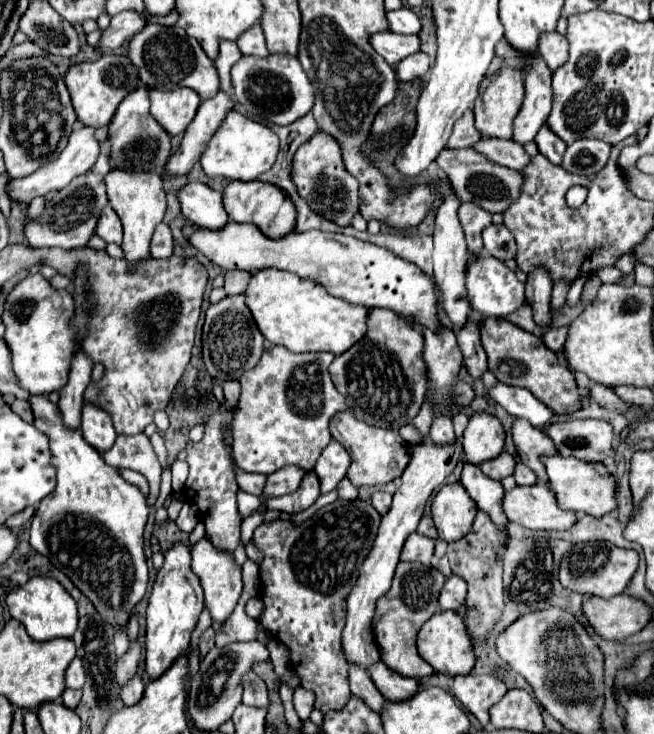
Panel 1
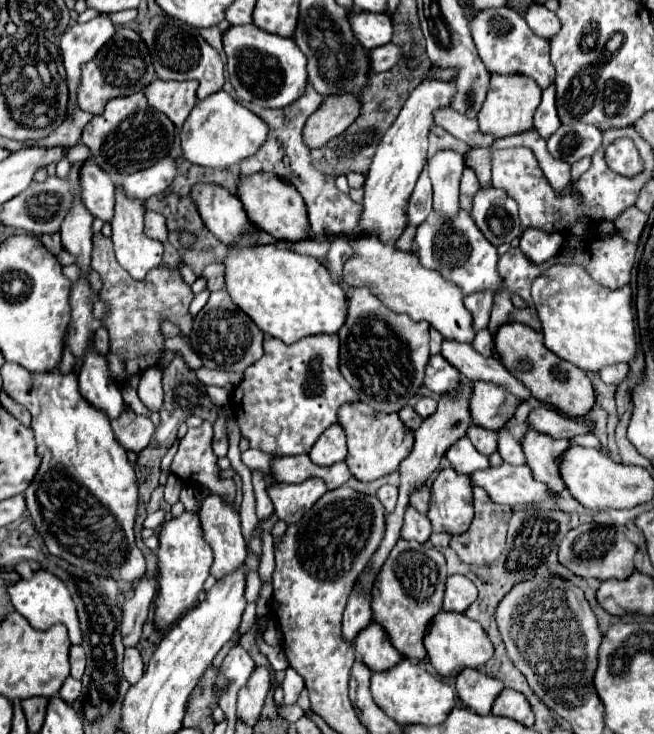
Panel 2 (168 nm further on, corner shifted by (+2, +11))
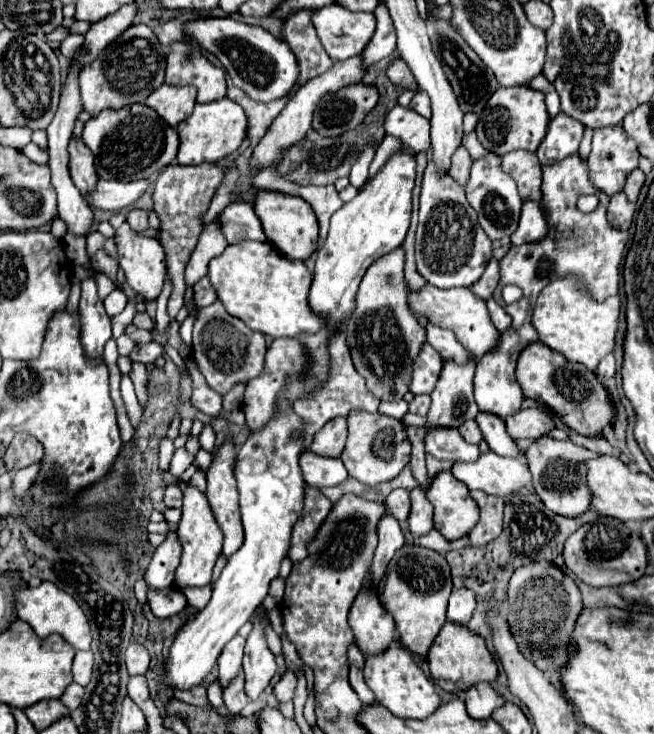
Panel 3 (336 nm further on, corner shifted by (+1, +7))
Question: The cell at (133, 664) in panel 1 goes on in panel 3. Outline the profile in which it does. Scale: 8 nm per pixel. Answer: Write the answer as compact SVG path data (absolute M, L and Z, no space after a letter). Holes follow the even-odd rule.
M169 525L167 539L155 549L153 559L145 571L145 583L149 591L167 589L173 585L173 575L179 565L179 557L181 557L181 545L177 545L175 525Z

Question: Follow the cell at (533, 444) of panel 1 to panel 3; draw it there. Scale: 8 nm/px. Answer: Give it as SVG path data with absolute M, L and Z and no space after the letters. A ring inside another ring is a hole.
M541 437L531 443L531 447L525 451L525 457L533 473L535 493L541 497L547 509L551 509L553 513L565 515L565 517L577 517L591 509L589 489L585 485L585 473L587 473L585 461L591 457L597 457L595 453L571 441L557 441L551 437Z

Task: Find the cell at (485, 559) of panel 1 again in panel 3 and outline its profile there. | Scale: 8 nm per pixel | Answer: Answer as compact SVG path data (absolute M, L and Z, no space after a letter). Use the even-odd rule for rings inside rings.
M471 491L471 497L481 509L479 523L469 533L469 545L471 547L483 547L491 541L495 541L503 531L503 499L489 497L481 491Z

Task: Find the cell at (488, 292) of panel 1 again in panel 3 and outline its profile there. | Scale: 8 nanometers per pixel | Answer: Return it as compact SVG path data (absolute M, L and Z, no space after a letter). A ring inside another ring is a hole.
M433 163L427 165L423 175L415 259L417 271L439 289L471 287L479 281L491 259L491 241L477 225L477 213L469 207L465 191L449 175L439 177Z

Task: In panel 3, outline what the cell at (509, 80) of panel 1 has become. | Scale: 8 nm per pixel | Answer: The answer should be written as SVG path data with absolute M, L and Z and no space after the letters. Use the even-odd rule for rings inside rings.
M499 87L491 95L485 111L481 113L481 119L477 123L477 137L483 143L483 147L493 151L495 155L505 155L515 149L535 151L545 137L547 125L549 125L549 115L545 111L545 101L541 91L535 91L531 87L515 87L515 89Z

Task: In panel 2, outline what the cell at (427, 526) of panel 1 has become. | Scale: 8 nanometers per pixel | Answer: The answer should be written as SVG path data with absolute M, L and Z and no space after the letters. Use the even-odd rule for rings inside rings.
M422 485L420 489L416 489L416 493L412 493L410 505L416 507L420 513L428 511L428 499L430 499L430 489L426 485Z

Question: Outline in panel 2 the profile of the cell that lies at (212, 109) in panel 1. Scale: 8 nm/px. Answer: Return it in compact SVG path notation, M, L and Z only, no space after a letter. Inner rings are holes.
M166 157L164 161L158 161L148 169L120 177L116 185L124 191L126 197L144 201L144 199L150 199L152 195L160 195L162 191L166 191L174 175L176 175L176 163L174 159Z

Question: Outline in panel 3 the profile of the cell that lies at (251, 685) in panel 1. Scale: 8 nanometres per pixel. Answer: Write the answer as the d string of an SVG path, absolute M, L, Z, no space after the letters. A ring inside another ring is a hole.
M235 635L223 649L223 653L219 655L217 667L219 667L219 685L221 689L229 687L229 683L233 681L233 677L237 677L241 673L241 663L243 663L243 647L245 647L245 639Z

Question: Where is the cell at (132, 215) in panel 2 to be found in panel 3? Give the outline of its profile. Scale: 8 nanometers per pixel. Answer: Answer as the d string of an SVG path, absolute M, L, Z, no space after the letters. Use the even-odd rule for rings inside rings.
M123 223L115 231L115 243L117 243L117 255L119 255L119 265L127 277L127 283L133 287L135 293L143 295L147 301L157 299L161 289L163 289L163 279L165 279L165 251L157 239L139 235L129 227L129 223Z

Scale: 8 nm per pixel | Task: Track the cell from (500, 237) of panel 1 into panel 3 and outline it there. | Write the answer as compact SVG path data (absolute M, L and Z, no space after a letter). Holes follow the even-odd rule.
M489 153L483 159L473 161L471 167L471 177L467 183L467 201L469 205L477 211L479 217L479 225L483 227L483 231L489 235L491 241L495 239L503 239L503 237L511 237L519 225L519 217L521 217L521 197L517 193L517 185L515 181L501 171L499 167L499 157L495 153Z

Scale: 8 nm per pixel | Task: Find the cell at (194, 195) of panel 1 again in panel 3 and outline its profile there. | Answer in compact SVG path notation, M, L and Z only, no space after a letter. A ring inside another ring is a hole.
M243 201L229 203L223 213L219 215L221 231L229 245L241 243L241 241L265 241L265 233L261 227L261 221L255 219L253 205Z

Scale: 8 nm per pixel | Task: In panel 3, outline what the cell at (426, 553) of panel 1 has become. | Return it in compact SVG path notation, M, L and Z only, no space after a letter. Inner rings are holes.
M415 487L411 491L411 511L409 511L409 531L415 537L415 541L423 535L427 535L433 529L433 507L425 497L425 491Z

